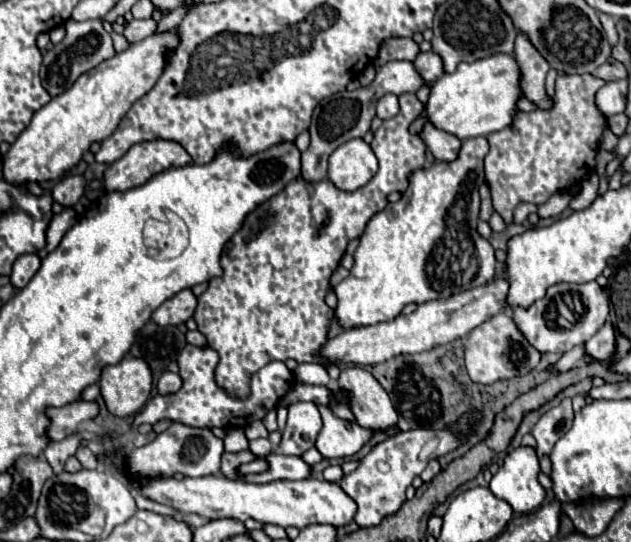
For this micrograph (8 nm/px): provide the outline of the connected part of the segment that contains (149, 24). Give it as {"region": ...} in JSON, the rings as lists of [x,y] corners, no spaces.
{"region":[[[133,19],[127,27],[125,27],[125,37],[129,43],[137,43],[149,35],[153,35],[157,31],[157,21],[155,19]]]}

